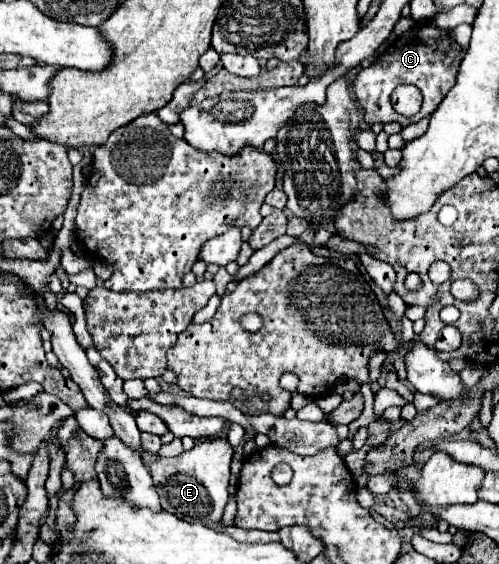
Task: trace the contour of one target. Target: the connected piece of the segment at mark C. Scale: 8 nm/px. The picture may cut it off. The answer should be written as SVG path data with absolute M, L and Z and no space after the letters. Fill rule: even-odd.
M433 21L415 23L407 33L397 37L395 43L385 53L381 53L371 67L361 69L357 73L351 87L353 87L355 99L359 101L363 113L365 113L363 115L365 123L367 125L373 125L373 123L385 125L385 123L397 121L401 127L407 127L407 125L417 123L419 119L431 115L439 107L439 103L443 101L447 91L451 91L451 87L455 85L457 69L459 69L463 57L465 57L465 49L459 43L455 43L447 31L441 31ZM403 83L411 83L411 85L419 87L419 91L423 93L421 111L415 113L413 117L403 117L397 111L393 111L393 107L391 107L391 93L395 87L399 87Z

